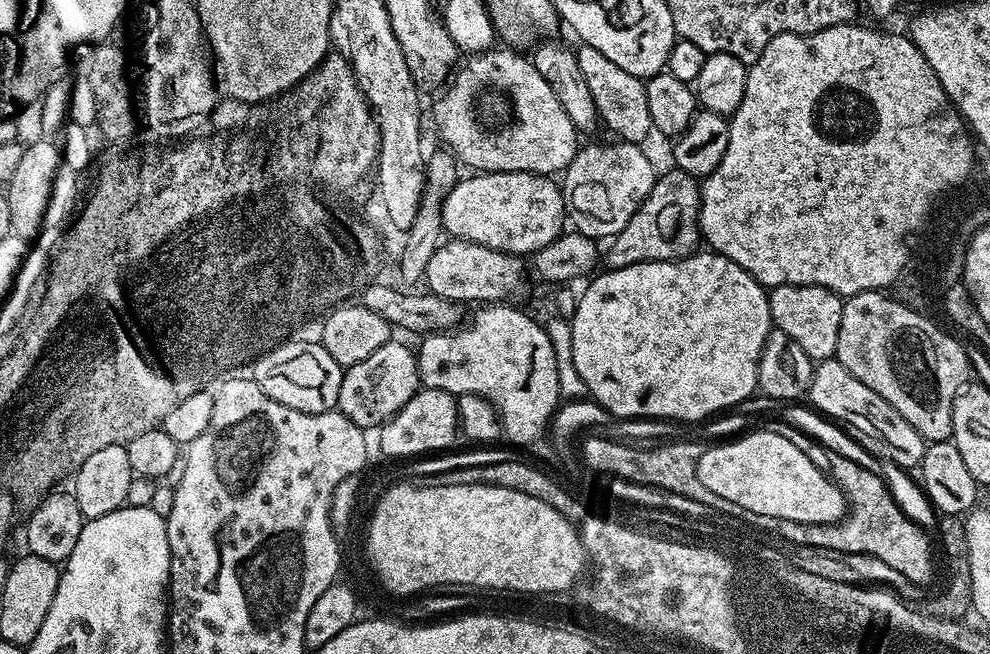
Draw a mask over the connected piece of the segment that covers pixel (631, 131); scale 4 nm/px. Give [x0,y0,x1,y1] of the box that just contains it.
[575,43,653,145]

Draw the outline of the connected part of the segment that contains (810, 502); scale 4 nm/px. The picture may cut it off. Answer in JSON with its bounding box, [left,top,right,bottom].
[698,430,848,524]

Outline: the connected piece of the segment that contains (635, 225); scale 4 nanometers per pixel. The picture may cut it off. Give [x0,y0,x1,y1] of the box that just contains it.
[606,170,701,269]

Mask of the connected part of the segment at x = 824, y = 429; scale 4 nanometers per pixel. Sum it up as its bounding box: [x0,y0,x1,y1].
[782,406,938,534]

